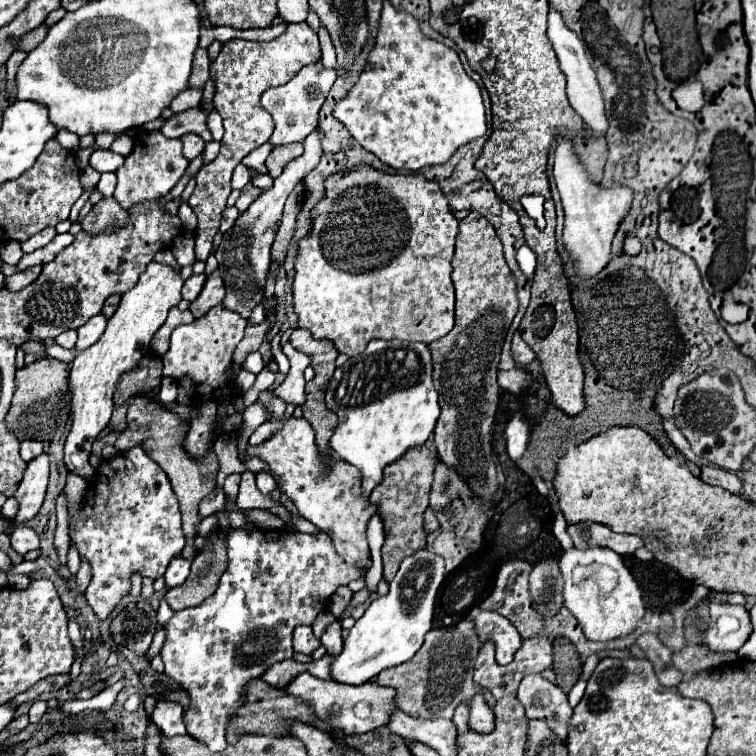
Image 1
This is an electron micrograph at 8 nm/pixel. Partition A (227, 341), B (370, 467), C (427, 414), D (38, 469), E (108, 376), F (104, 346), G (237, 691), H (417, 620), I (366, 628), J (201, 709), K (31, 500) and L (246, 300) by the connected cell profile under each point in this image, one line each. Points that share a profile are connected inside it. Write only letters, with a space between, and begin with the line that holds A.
A
B C
D K
E F
G J
H I
L

